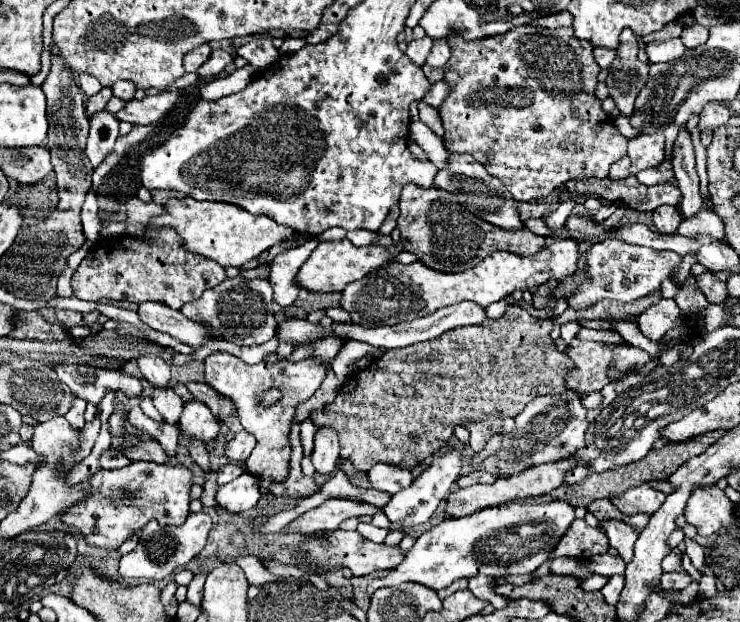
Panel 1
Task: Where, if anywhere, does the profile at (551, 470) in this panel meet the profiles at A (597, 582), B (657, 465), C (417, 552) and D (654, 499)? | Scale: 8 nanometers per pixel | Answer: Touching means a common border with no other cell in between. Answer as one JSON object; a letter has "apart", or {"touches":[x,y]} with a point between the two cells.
{"A":"apart","B":{"touches":[545,494]},"C":{"touches":[485,508]},"D":"apart"}

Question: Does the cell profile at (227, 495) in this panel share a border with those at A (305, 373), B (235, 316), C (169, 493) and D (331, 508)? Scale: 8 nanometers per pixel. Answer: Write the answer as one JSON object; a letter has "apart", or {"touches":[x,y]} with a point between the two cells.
{"A":{"touches":[258,478]},"B":"apart","C":"apart","D":"apart"}

